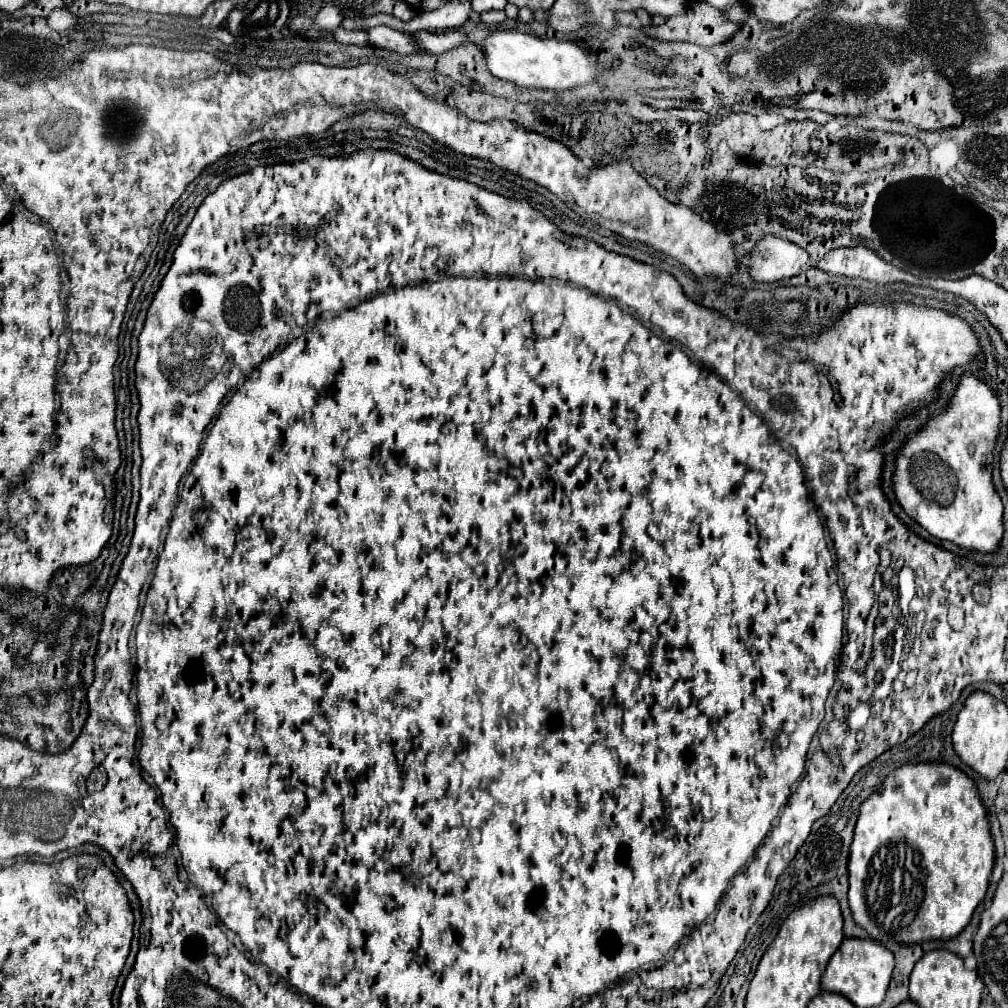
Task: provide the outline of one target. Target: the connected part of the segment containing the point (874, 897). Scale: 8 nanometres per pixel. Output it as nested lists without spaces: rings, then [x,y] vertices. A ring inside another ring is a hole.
[[[946,763],[904,765],[892,771],[882,787],[860,805],[860,815],[848,857],[848,901],[854,921],[880,943],[920,943],[930,939],[952,939],[970,923],[974,909],[984,899],[992,867],[994,839],[990,835],[986,807],[980,801],[974,781],[964,771]],[[890,855],[900,855],[902,901],[896,907],[890,905],[886,911],[886,899],[888,903],[892,899],[892,881],[888,871],[894,871],[894,867],[890,867]]]

